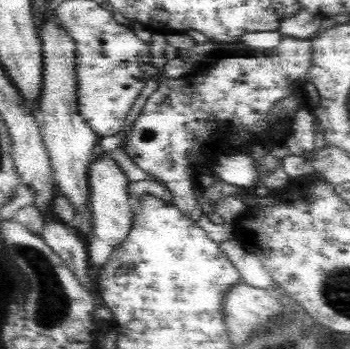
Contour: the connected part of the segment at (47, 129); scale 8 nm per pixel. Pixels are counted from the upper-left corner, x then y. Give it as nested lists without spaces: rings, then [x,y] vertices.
[[[47,21],[43,27],[38,27],[39,34],[42,39],[42,55],[44,63],[44,90],[41,92],[41,103],[38,103],[39,109],[43,113],[33,114],[34,121],[37,124],[41,139],[45,144],[50,164],[53,170],[51,181],[54,182],[55,192],[58,196],[65,196],[71,200],[72,206],[76,208],[76,213],[81,214],[82,219],[91,218],[91,209],[89,209],[89,163],[93,156],[93,149],[100,142],[101,137],[98,136],[92,127],[85,121],[85,118],[78,111],[77,99],[77,76],[76,76],[76,60],[77,47],[71,35],[60,25],[53,25],[51,21]]]

